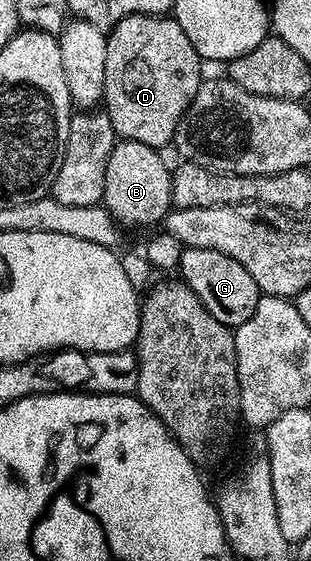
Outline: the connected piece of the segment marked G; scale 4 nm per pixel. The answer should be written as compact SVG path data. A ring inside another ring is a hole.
M184 248L180 254L180 266L178 269L179 279L187 284L190 290L210 310L218 322L222 322L233 330L237 329L240 324L246 322L252 314L262 295L258 282L250 278L246 266L234 262L226 254L218 250L202 250L201 248Z

